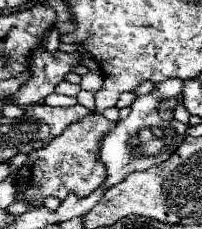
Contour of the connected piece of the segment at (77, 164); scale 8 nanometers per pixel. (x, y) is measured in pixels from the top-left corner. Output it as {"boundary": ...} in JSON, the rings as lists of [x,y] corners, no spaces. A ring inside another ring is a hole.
{"boundary":[[[91,113],[81,122],[69,126],[63,134],[53,138],[49,146],[41,150],[33,150],[25,162],[25,166],[17,172],[17,198],[31,200],[33,206],[43,206],[47,196],[55,196],[63,200],[69,192],[77,196],[87,196],[105,180],[105,164],[99,160],[101,150],[101,136],[105,136],[116,121],[108,121],[103,115]]]}

